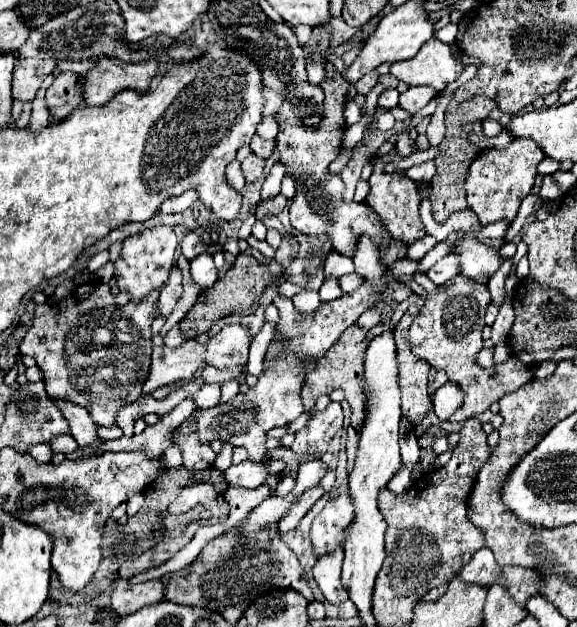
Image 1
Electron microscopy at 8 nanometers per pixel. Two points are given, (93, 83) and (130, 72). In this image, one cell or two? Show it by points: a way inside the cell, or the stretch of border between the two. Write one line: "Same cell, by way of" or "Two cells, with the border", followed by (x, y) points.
Same cell, by way of (112, 80)

